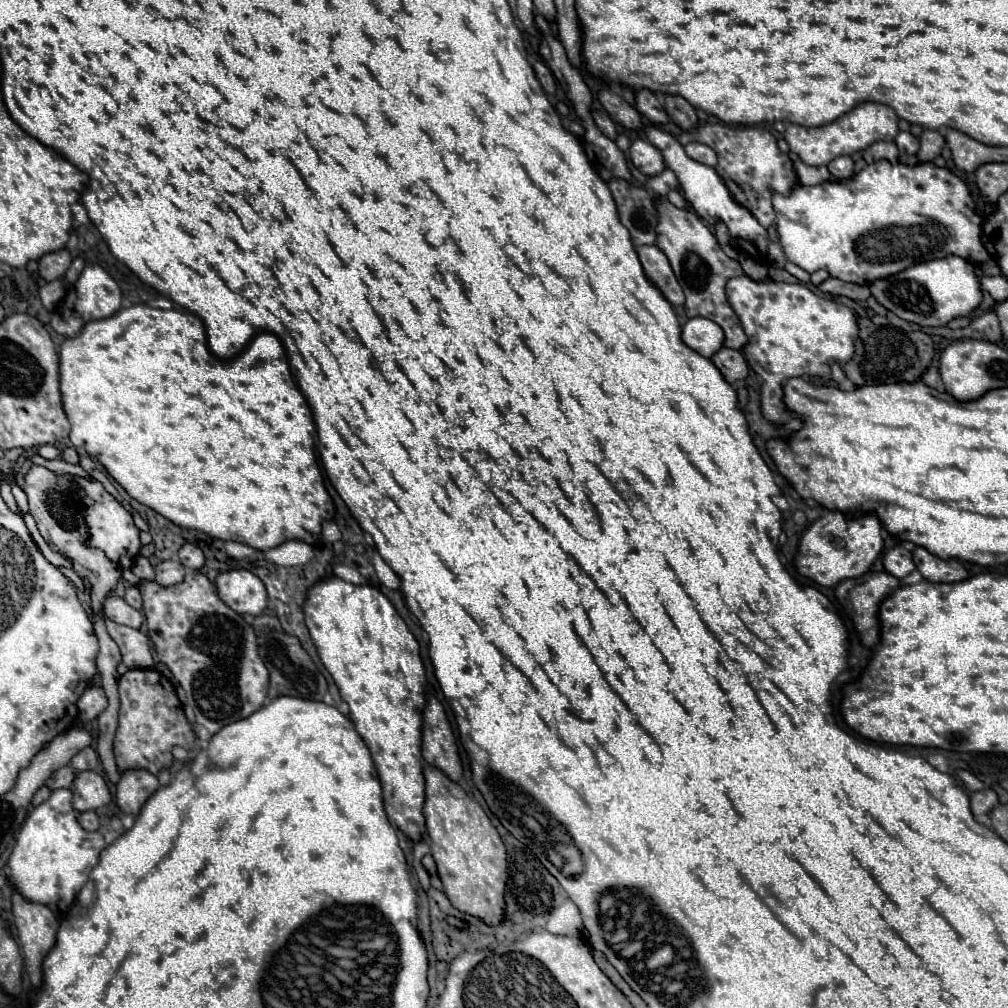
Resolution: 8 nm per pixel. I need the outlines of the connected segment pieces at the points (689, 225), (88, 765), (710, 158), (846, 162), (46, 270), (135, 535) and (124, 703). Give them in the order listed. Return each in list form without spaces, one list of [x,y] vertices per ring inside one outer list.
[[[667,197],[655,199],[655,211],[657,211],[657,217],[659,217],[659,223],[655,227],[655,231],[657,231],[655,245],[667,255],[667,259],[673,267],[673,273],[675,273],[675,277],[677,277],[683,293],[685,293],[687,317],[707,317],[707,319],[715,321],[725,333],[723,347],[739,351],[747,343],[747,335],[743,333],[739,317],[735,315],[735,311],[727,303],[725,283],[731,277],[743,275],[741,265],[737,261],[729,259],[721,251],[715,237],[703,225],[703,221],[697,217],[695,211],[679,209],[673,203],[669,203]]]
[[[85,747],[85,749],[81,749],[75,757],[73,757],[73,767],[77,769],[77,771],[87,771],[87,769],[95,769],[97,767],[97,751],[93,751],[91,747]]]
[[[689,143],[689,145],[685,145],[685,153],[687,153],[691,159],[695,159],[695,161],[699,161],[699,163],[705,163],[705,165],[709,165],[709,167],[715,167],[715,165],[717,165],[717,155],[715,155],[715,151],[713,151],[711,147],[707,147],[707,145]]]
[[[843,155],[843,157],[835,157],[829,165],[829,171],[835,175],[835,177],[851,177],[853,175],[853,159]]]
[[[67,249],[43,255],[39,259],[39,277],[43,277],[45,281],[63,279],[69,265],[71,265],[71,253]]]
[[[73,477],[73,481],[77,487],[81,487],[81,491],[85,491],[87,495],[91,495],[95,499],[93,507],[87,509],[85,515],[85,525],[89,531],[89,539],[87,539],[87,547],[89,549],[101,549],[105,553],[105,557],[115,563],[119,569],[131,569],[131,565],[135,563],[139,549],[141,549],[141,539],[139,539],[139,529],[133,523],[133,515],[103,487],[101,481],[97,479],[85,479],[85,477]]]
[[[129,669],[119,677],[119,727],[115,733],[115,759],[119,773],[129,769],[145,769],[153,775],[173,765],[171,749],[181,745],[191,749],[195,743],[193,727],[181,707],[175,687],[157,669]]]

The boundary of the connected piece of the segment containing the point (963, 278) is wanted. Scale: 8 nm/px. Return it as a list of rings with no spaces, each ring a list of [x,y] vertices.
[[[945,257],[933,259],[929,263],[917,263],[889,279],[879,279],[877,283],[869,285],[871,295],[897,317],[923,325],[923,327],[941,327],[947,325],[951,319],[969,317],[971,311],[979,307],[983,301],[981,279],[975,273],[973,265],[961,257]]]

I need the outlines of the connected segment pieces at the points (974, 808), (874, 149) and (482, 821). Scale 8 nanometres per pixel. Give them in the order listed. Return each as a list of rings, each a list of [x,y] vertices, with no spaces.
[[[981,789],[981,791],[971,793],[969,799],[971,799],[971,813],[983,815],[983,813],[989,813],[993,805],[997,803],[997,793],[993,789]]]
[[[877,141],[869,147],[873,159],[889,159],[891,163],[897,161],[897,145],[893,141]]]
[[[425,765],[425,817],[427,833],[433,843],[437,871],[451,905],[463,913],[481,919],[487,925],[501,925],[505,919],[507,885],[507,849],[483,807],[453,783],[437,767]]]

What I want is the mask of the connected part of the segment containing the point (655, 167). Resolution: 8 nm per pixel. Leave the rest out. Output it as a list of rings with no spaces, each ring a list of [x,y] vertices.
[[[637,139],[633,141],[631,149],[629,149],[629,155],[631,155],[631,161],[633,165],[643,173],[643,175],[659,175],[663,169],[665,169],[665,163],[663,163],[663,157],[661,153],[657,151],[657,147],[653,147],[649,141],[645,139]]]

